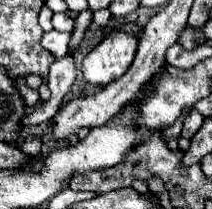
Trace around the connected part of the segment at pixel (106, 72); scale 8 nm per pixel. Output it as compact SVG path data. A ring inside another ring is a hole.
M115 34L111 38L101 40L83 60L83 76L87 84L103 88L111 84L115 78L121 78L137 50L137 38L131 34Z

